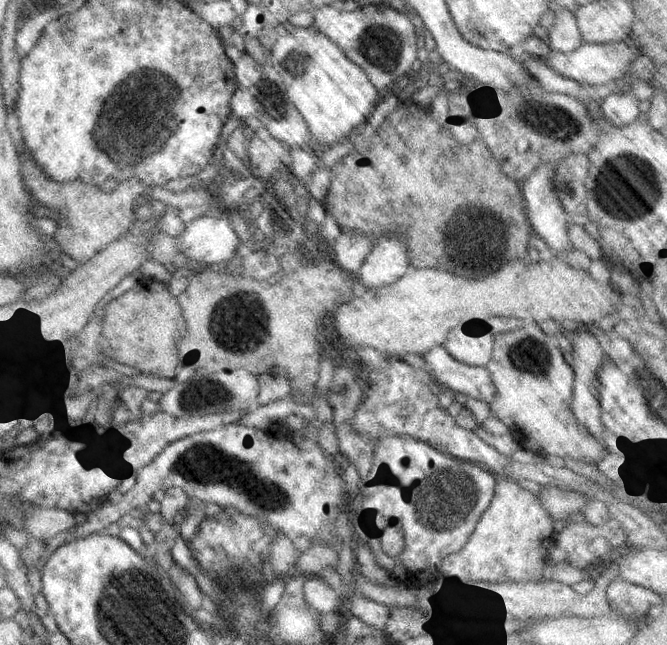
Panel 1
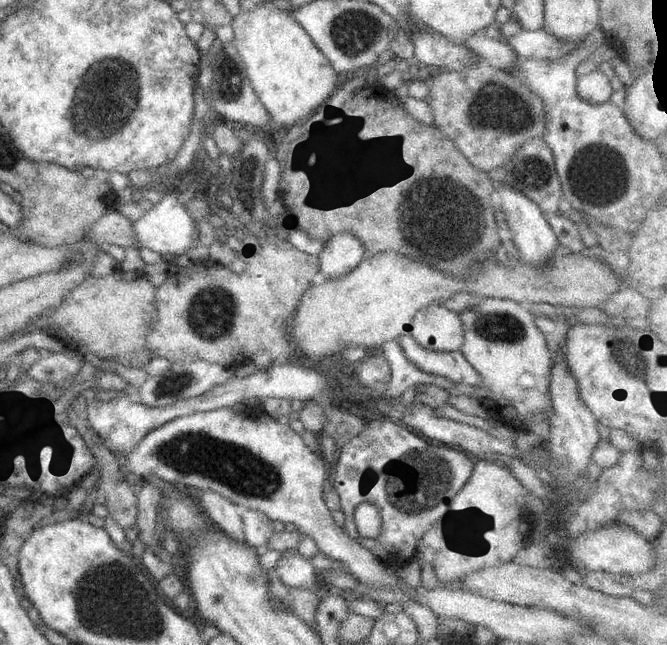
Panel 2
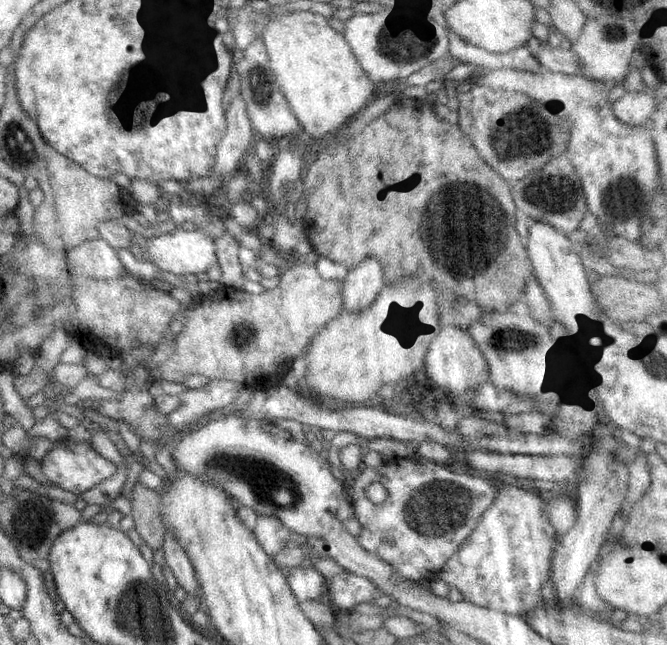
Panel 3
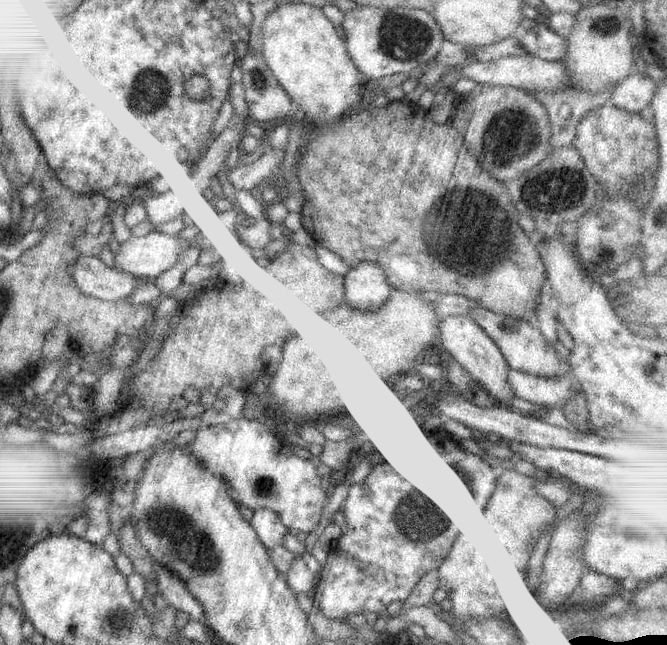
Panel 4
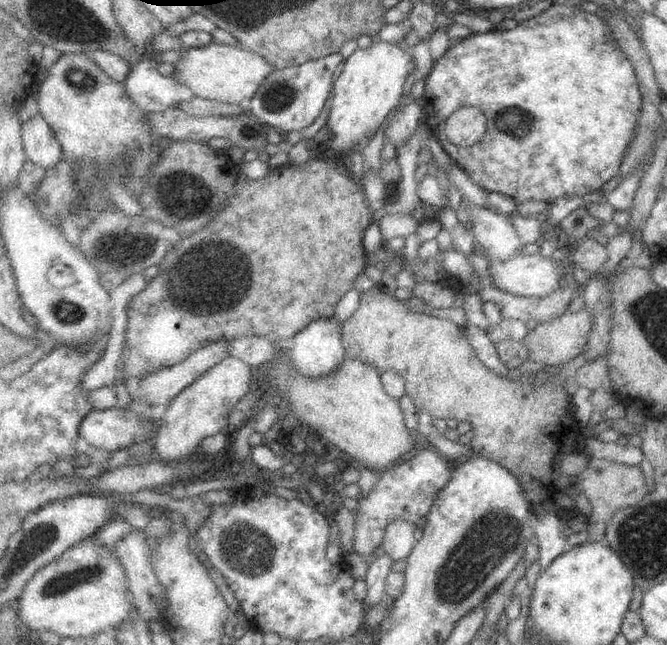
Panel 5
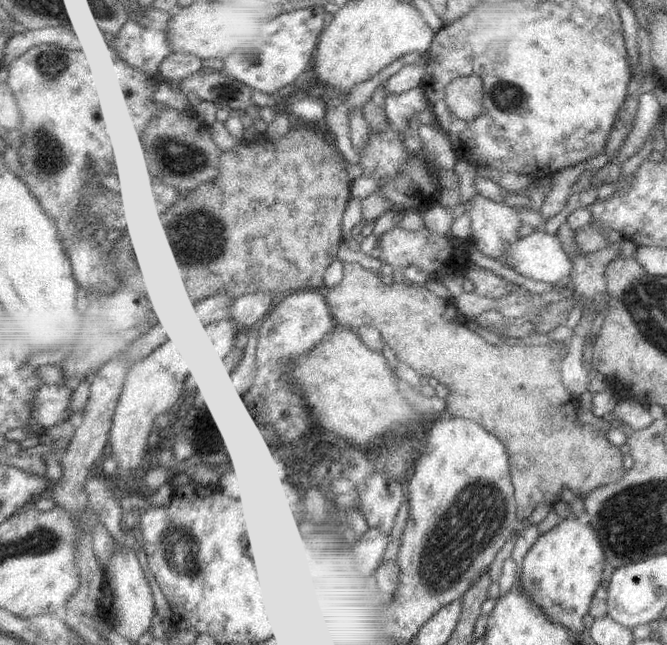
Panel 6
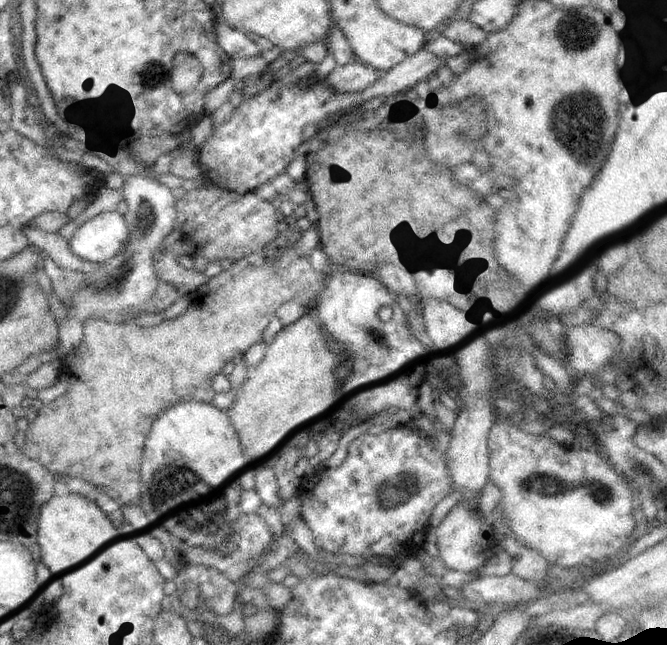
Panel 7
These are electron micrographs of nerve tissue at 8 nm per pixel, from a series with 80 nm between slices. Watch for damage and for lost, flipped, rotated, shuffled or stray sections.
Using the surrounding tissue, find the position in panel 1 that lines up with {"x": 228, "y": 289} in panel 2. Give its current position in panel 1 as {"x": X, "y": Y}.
{"x": 253, "y": 297}

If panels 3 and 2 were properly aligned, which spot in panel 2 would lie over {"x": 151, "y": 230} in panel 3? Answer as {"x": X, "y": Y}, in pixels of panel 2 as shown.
{"x": 121, "y": 216}

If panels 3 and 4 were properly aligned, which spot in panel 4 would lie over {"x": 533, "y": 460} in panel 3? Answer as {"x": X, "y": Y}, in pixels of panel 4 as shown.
{"x": 538, "y": 447}

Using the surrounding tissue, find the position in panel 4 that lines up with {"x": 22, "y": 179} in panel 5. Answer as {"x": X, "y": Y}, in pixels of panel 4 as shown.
{"x": 651, "y": 121}

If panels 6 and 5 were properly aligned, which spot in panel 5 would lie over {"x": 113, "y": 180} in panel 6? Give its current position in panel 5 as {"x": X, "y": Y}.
{"x": 159, "y": 216}

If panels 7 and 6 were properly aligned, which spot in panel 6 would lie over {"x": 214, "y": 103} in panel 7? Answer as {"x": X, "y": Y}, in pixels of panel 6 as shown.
{"x": 438, "y": 128}

